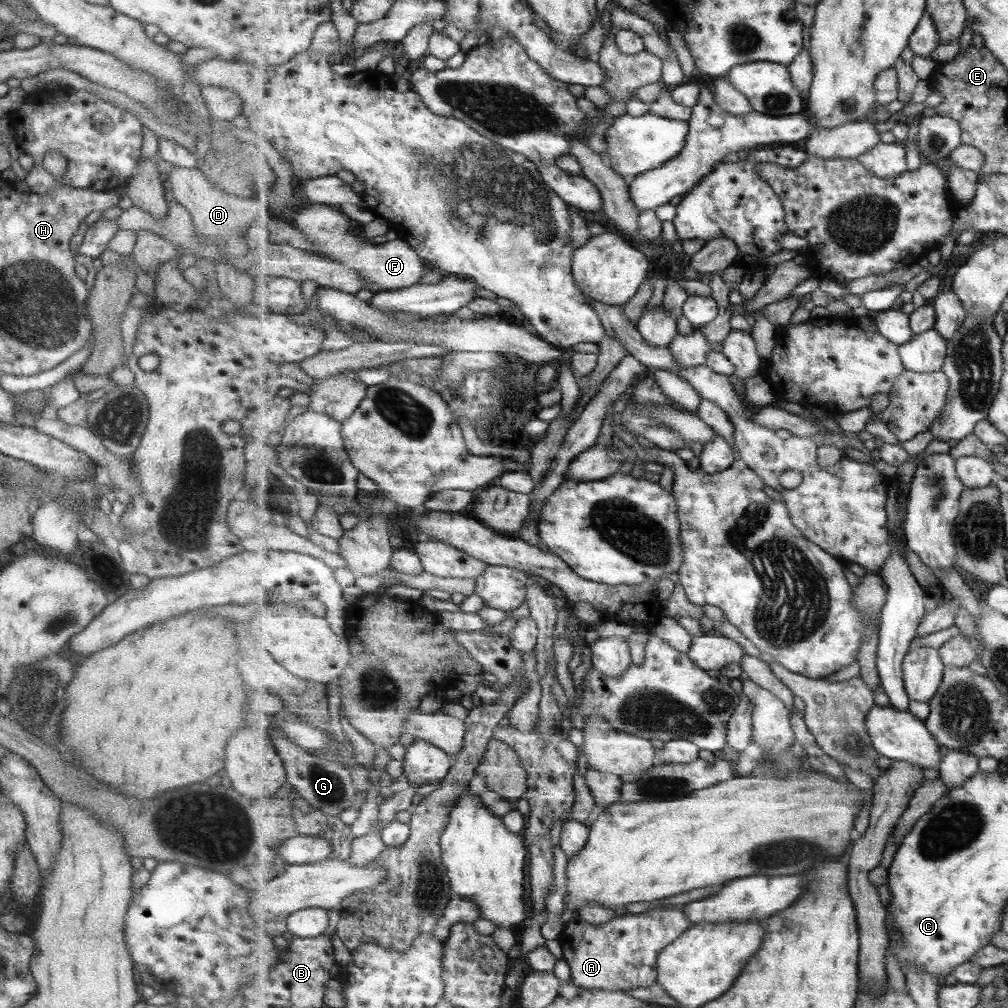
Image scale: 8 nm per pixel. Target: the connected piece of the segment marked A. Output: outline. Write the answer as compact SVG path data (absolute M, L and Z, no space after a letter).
M682 905L661 906L645 913L626 913L618 911L615 920L597 926L579 917L571 918L560 934L563 958L568 963L571 979L579 988L587 990L599 989L607 991L624 991L636 988L652 987L657 983L657 959L661 951L676 941L691 927L690 920L682 909Z

